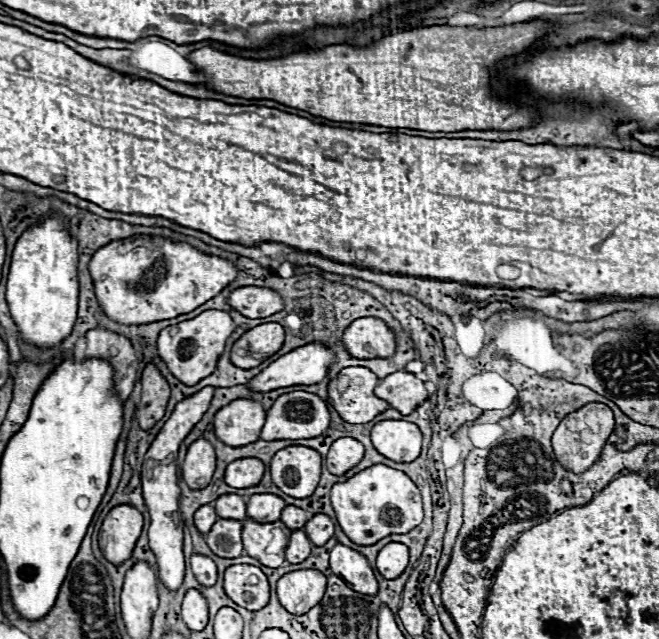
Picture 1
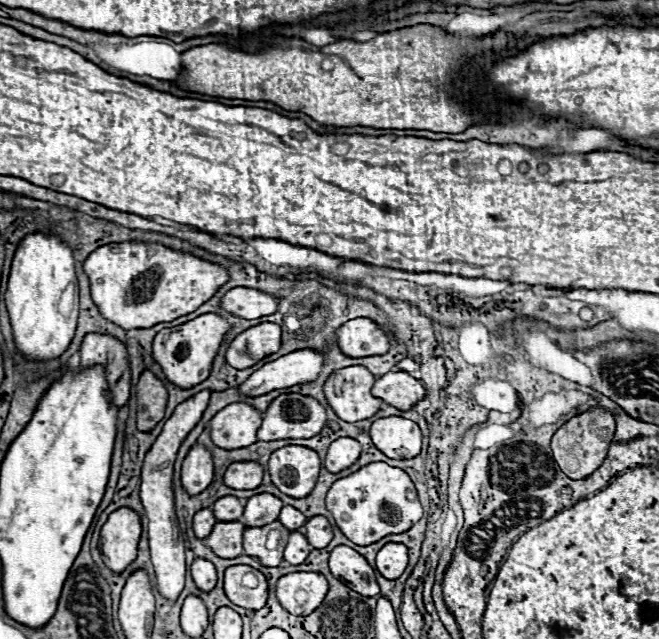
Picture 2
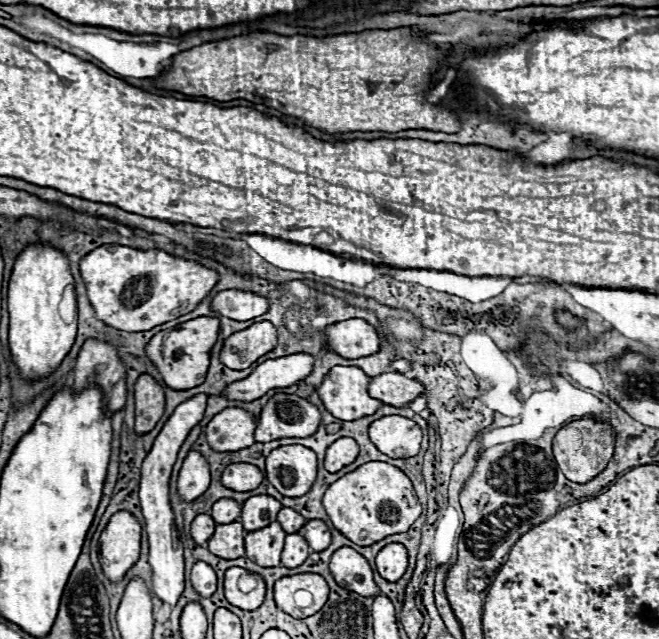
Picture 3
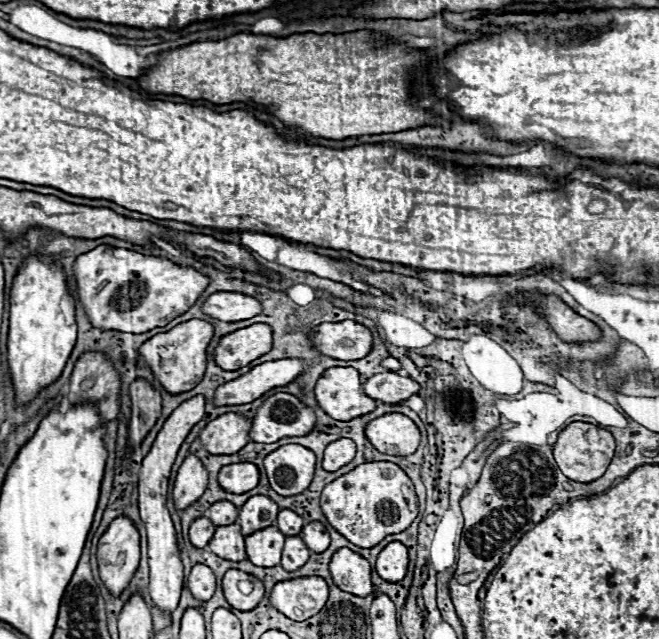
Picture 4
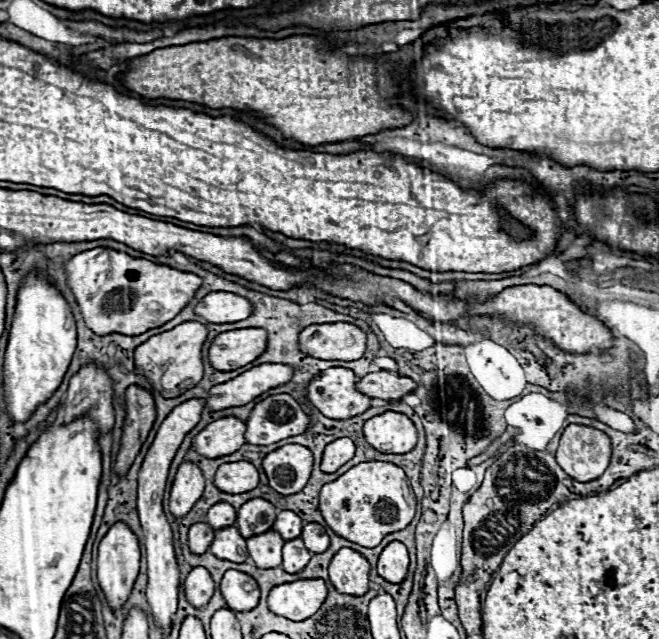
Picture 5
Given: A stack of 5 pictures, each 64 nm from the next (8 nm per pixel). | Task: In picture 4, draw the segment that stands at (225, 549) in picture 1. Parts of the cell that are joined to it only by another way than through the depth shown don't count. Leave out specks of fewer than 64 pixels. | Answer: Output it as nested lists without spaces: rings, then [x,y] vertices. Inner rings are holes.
[[[238,524],[218,526],[214,532],[214,538],[208,544],[208,550],[224,560],[232,560],[232,562],[246,560],[244,536],[240,534],[240,526]]]

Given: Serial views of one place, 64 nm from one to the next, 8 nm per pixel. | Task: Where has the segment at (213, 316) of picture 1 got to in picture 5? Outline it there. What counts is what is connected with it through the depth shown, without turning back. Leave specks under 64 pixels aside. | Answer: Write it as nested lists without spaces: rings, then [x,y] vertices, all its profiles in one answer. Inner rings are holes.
[[[184,322],[168,332],[156,334],[134,350],[134,366],[138,374],[146,376],[150,386],[164,398],[176,398],[194,388],[202,380],[202,344],[206,340],[206,326],[200,322]]]

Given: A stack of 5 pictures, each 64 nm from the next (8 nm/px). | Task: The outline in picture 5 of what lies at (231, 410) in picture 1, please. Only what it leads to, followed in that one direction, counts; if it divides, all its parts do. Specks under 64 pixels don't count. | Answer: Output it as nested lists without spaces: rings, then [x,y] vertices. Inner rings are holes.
[[[234,416],[210,422],[196,438],[194,450],[204,458],[220,458],[236,452],[244,444],[246,424]]]

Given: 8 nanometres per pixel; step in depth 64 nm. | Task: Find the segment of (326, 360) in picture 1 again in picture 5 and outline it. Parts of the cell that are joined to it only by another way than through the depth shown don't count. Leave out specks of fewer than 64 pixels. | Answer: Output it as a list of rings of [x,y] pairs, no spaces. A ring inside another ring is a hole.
[[[260,364],[250,368],[248,372],[216,384],[210,388],[210,396],[206,398],[206,406],[210,410],[226,410],[234,406],[244,406],[252,402],[256,396],[266,390],[286,384],[292,378],[292,368],[286,364]]]

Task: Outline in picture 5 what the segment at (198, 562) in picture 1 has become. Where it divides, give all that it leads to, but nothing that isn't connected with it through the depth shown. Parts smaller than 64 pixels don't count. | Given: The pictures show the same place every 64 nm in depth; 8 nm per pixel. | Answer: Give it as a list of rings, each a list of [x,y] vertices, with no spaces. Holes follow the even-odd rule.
[[[196,566],[184,580],[184,594],[194,608],[202,608],[208,604],[214,592],[214,580],[206,568]]]

